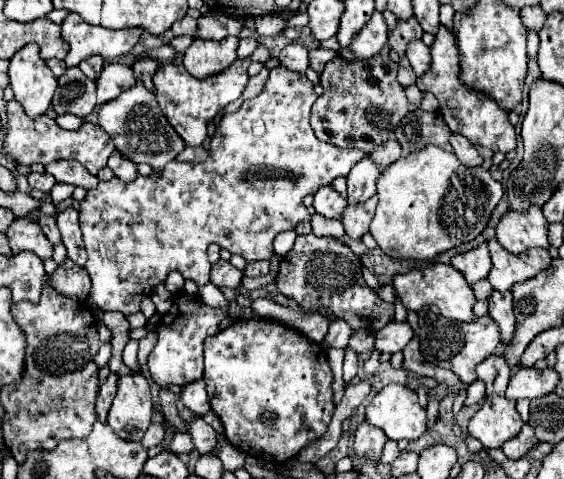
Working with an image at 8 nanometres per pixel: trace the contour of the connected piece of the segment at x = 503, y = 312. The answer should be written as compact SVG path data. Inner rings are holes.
M495 290L495 292L491 292L487 302L489 302L489 314L501 330L501 340L507 342L511 338L511 332L515 330L515 316L513 316L513 308L511 308L513 294L511 294L511 290L507 290L507 292Z

